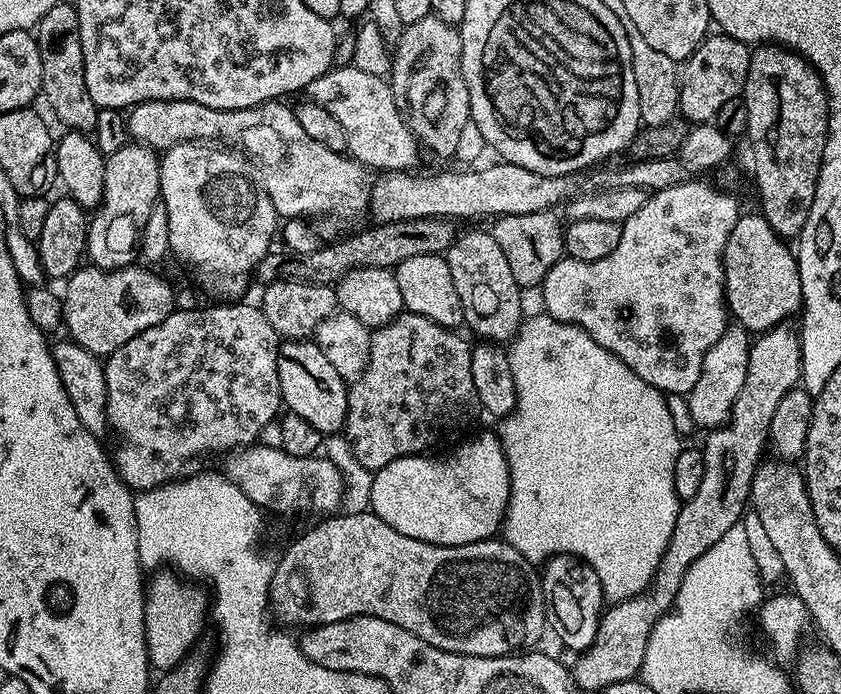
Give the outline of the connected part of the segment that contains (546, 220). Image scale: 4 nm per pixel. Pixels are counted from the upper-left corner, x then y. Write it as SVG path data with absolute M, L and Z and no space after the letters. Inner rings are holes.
M547 210L538 213L526 213L521 216L501 215L490 228L494 242L502 246L502 254L506 254L506 262L510 262L510 271L520 283L521 289L528 290L543 285L546 274L565 255L564 230L560 224L561 217L555 211Z

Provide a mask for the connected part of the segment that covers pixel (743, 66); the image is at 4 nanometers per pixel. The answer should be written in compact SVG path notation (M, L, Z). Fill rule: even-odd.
M723 34L705 36L704 41L694 50L694 54L683 61L682 71L679 73L679 115L692 124L715 121L715 116L731 102L732 92L743 93L751 57L749 45L738 38L730 38Z

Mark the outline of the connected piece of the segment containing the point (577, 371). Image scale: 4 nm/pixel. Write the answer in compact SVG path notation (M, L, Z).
M547 314L539 315L529 315L523 321L514 337L516 349L507 349L508 361L516 370L514 386L517 393L516 408L509 416L499 421L500 428L498 427L510 474L509 502L505 510L502 532L508 543L513 544L514 550L523 552L530 561L546 562L551 556L577 556L580 560L585 560L594 570L594 574L598 574L598 582L604 587L605 601L628 600L632 596L640 595L651 585L656 567L660 565L660 558L668 545L668 533L672 532L676 525L678 501L674 490L674 462L678 451L678 433L674 420L668 415L664 403L665 393L638 380L634 370L630 370L630 366L626 366L622 358L613 356L610 350L597 348L588 332L580 329L578 325L567 324Z

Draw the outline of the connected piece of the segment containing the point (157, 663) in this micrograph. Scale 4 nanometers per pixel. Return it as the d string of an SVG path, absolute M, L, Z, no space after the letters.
M160 570L153 576L156 577L147 581L144 594L148 663L153 669L167 670L180 663L193 649L192 643L204 628L204 619L207 621L210 616L210 596L199 583L189 582L175 571Z

